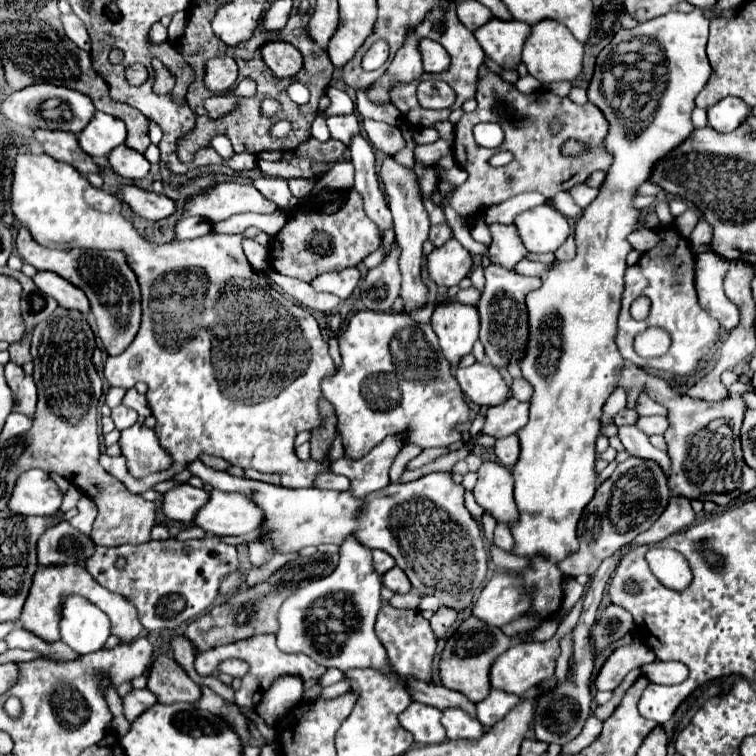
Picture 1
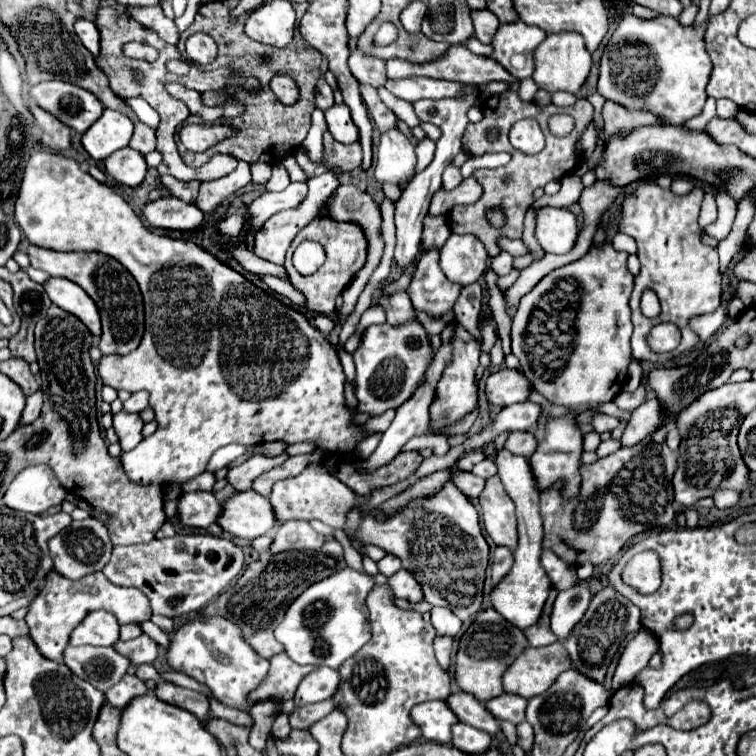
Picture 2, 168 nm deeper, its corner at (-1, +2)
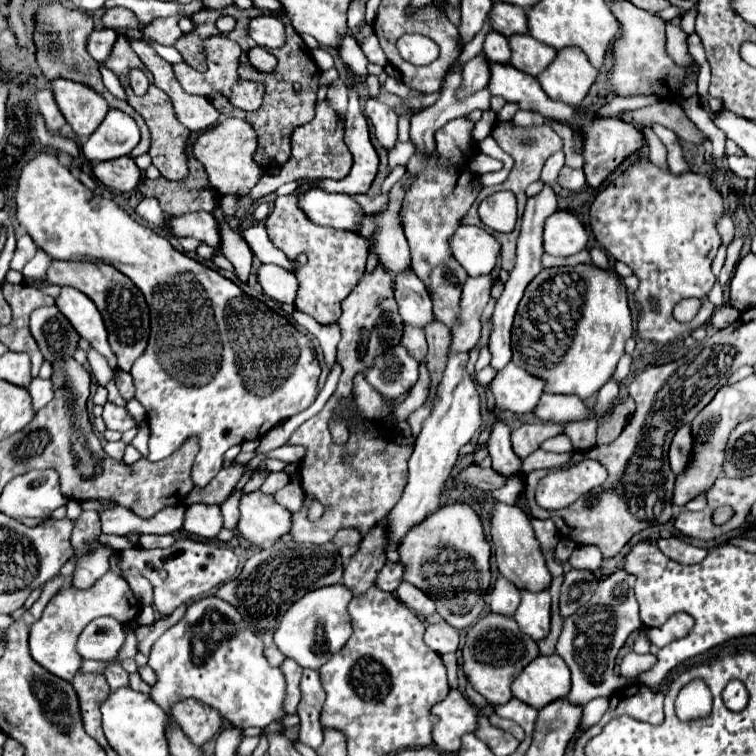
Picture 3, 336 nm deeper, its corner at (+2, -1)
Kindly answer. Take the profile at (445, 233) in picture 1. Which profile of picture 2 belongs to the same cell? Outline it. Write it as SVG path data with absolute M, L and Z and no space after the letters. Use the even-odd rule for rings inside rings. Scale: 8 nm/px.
M427 250L419 264L417 272L407 288L411 304L415 310L425 310L433 316L441 316L453 308L461 286L445 278L439 268L439 250Z

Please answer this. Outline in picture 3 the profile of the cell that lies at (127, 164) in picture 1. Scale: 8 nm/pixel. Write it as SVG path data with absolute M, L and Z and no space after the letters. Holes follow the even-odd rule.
M132 157L100 161L94 165L92 175L96 181L116 191L132 191L140 181L140 169L134 165Z

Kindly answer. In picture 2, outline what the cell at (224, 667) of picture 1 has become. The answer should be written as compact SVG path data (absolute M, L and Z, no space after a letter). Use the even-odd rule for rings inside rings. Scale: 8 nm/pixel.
M199 616L189 624L181 626L171 636L171 648L167 660L171 668L189 674L201 684L207 684L217 700L245 712L251 708L247 704L247 694L255 686L259 686L259 682L265 678L269 670L269 662L261 658L249 644L243 642L241 630L231 620L221 616L213 618Z

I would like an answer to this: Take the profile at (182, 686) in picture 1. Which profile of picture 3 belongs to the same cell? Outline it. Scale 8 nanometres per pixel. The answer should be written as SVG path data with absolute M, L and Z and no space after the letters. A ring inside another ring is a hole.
M196 699L176 703L172 707L172 717L196 747L208 743L222 727L222 715L214 707Z

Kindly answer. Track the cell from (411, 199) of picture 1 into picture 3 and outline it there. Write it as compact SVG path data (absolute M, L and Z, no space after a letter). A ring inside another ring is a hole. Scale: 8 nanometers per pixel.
M372 97L366 101L364 111L366 111L368 119L374 125L376 139L390 151L396 145L396 123L398 123L398 115L388 105L384 105L382 101L372 99Z

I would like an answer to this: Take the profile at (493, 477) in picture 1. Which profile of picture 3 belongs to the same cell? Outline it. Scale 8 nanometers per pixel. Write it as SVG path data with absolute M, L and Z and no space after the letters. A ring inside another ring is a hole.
M498 503L492 513L492 541L496 549L496 563L502 577L506 577L510 583L514 583L518 589L526 591L548 591L552 583L552 575L546 567L544 555L540 555L540 543L534 537L534 529L530 525L530 519L522 509L510 507L504 503Z

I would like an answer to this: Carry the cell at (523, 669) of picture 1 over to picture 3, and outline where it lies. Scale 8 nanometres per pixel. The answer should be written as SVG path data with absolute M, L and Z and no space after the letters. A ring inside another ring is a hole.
M540 655L512 683L516 699L534 709L546 707L556 699L566 699L570 691L570 669L558 655Z

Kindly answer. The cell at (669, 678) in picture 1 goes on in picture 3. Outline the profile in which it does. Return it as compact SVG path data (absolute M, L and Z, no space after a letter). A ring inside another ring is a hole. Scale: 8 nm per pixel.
M644 625L638 629L638 637L636 637L636 641L634 641L632 651L636 651L636 653L648 653L648 651L650 651L650 641L648 641L648 637L646 637L646 627L644 627Z

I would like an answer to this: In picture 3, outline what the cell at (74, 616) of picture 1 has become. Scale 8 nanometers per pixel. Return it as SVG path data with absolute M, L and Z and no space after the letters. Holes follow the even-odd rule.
M98 617L78 637L78 653L84 659L114 661L124 645L124 625L112 617Z

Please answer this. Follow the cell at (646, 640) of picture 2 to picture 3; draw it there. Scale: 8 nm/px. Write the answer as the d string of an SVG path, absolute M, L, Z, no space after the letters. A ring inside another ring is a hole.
M630 651L630 653L624 657L622 665L620 665L620 673L622 673L624 677L638 677L640 673L652 669L656 661L658 661L658 659L656 659L656 655L652 655L652 653L638 655L638 653Z

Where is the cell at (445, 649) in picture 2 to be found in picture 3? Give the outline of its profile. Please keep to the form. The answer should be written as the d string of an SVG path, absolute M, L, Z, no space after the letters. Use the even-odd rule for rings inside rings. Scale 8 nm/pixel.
M444 655L442 657L444 665L446 665L446 671L448 671L448 683L450 683L450 689L458 687L458 661L456 661L456 655Z

